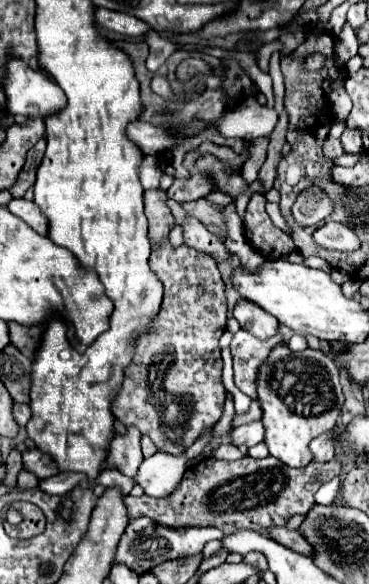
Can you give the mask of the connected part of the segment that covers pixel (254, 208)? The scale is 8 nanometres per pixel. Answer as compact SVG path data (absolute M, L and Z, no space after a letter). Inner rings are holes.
M253 193L245 211L245 237L253 249L265 259L285 259L295 251L295 245L287 233L277 229L265 211L265 195Z

